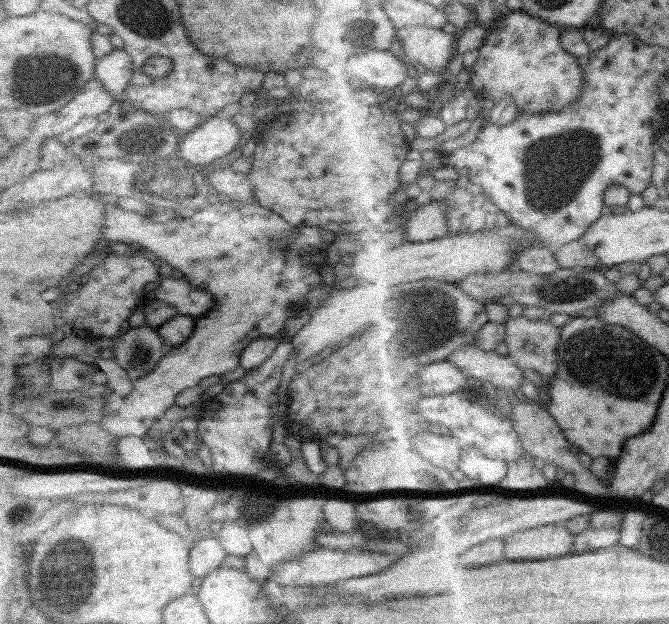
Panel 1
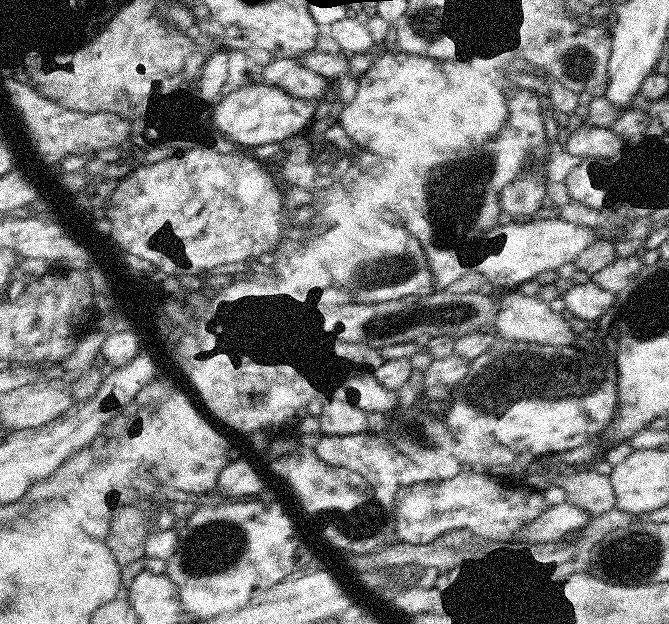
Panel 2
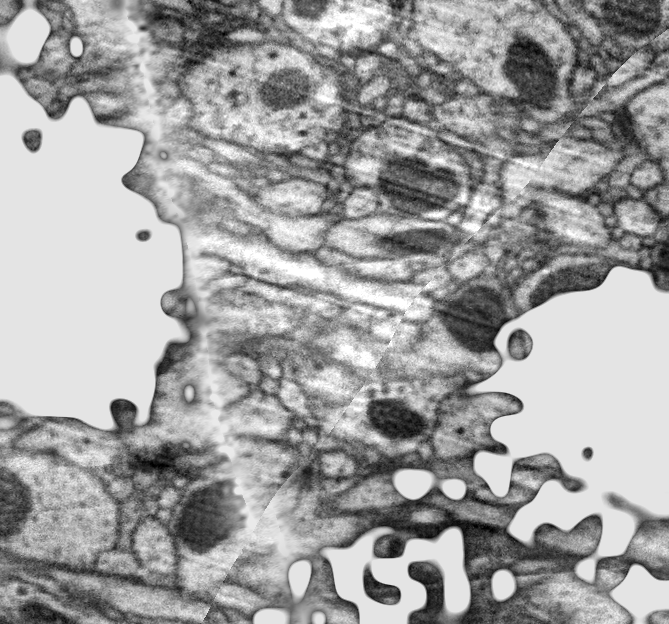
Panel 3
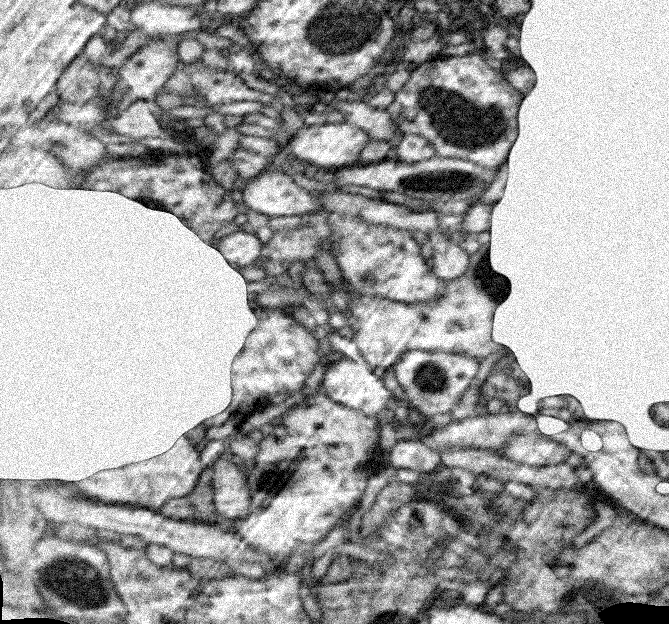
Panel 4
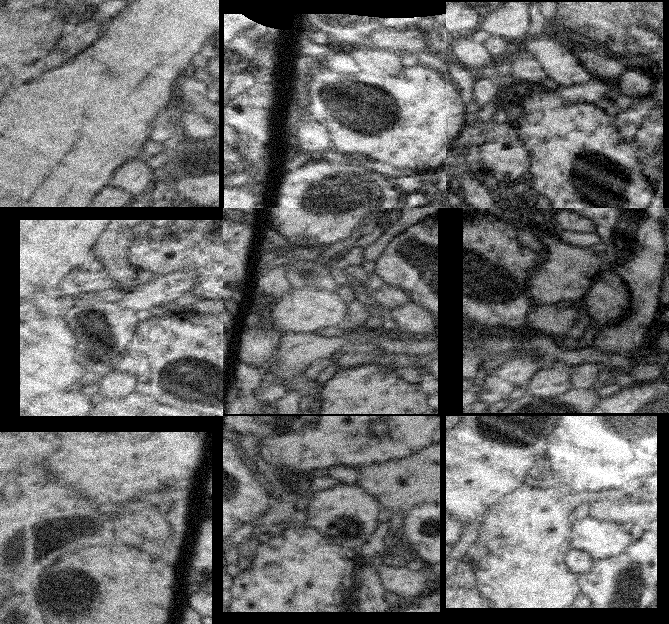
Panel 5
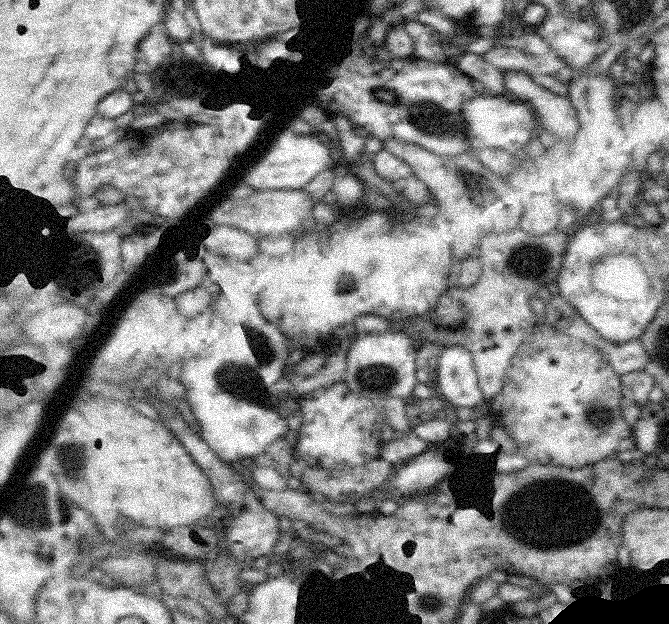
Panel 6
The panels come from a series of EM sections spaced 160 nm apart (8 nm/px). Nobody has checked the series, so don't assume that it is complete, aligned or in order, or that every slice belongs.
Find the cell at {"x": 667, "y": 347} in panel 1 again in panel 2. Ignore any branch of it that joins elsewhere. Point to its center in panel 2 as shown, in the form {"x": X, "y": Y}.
{"x": 525, "y": 319}

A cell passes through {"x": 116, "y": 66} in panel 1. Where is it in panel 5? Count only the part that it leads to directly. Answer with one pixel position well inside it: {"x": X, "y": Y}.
{"x": 136, "y": 177}

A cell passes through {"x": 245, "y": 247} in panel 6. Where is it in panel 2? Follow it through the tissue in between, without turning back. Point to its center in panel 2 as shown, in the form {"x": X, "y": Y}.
{"x": 120, "y": 350}

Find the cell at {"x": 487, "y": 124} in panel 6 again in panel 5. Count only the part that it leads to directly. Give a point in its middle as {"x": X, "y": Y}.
{"x": 566, "y": 275}

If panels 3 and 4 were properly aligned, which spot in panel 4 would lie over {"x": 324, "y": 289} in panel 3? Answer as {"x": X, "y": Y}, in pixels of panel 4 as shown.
{"x": 385, "y": 228}

